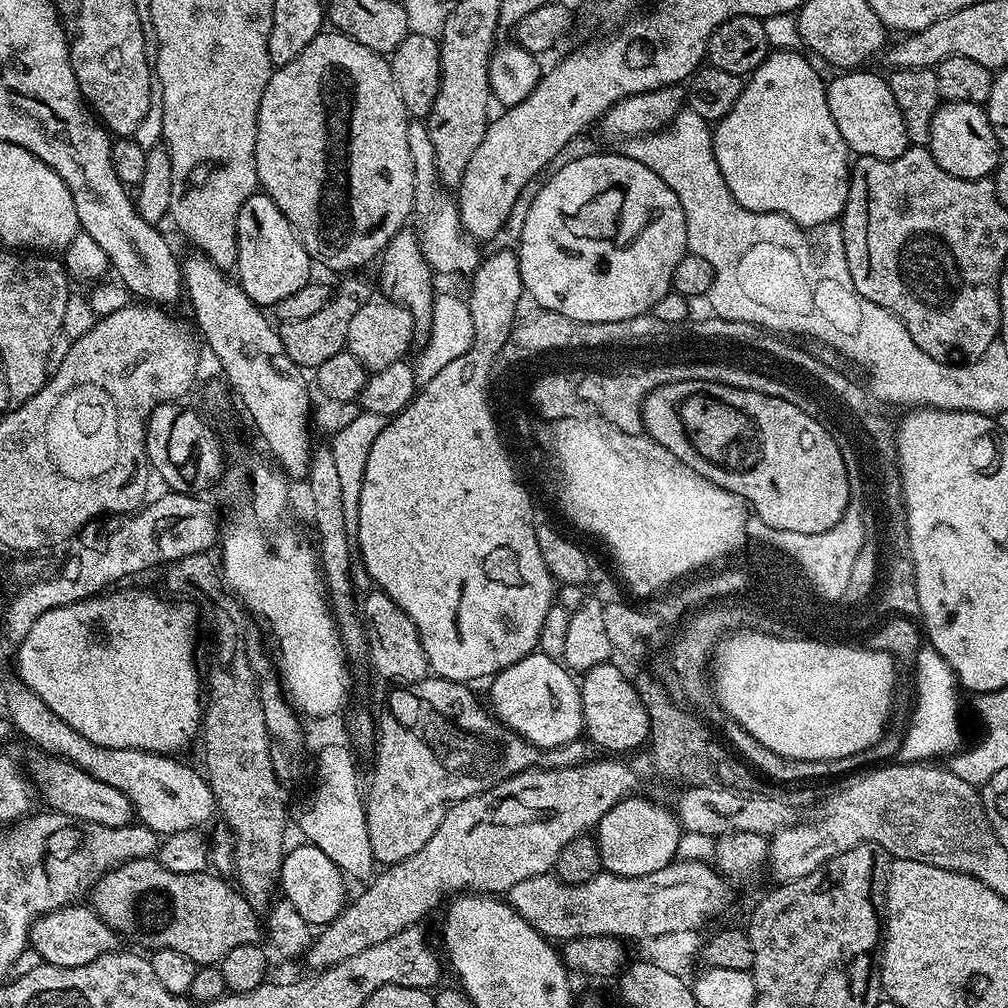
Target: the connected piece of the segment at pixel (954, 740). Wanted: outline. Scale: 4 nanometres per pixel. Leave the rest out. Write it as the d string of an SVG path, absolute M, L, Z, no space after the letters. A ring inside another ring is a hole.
M923 643L917 652L917 658L912 669L914 675L915 706L911 716L908 716L907 728L899 759L903 763L923 763L949 755L955 755L961 749L962 730L960 728L960 694L959 680L953 668L935 647Z

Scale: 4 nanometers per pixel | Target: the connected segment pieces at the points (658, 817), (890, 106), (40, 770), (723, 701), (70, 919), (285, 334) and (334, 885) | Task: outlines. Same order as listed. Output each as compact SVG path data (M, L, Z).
M641 794L624 797L618 806L609 810L594 829L594 839L600 847L600 863L603 871L619 876L654 874L662 866L677 859L680 851L682 829L671 807L663 808Z
M844 70L827 81L830 114L834 114L834 122L849 153L883 160L898 158L898 154L910 147L902 110L898 110L898 102L894 102L894 94L890 94L887 79L864 71L868 70Z
M40 754L37 757L32 764L30 780L39 799L41 796L51 811L72 816L77 822L101 824L111 828L121 828L133 823L134 809L130 798L126 798L122 790L114 790L114 786L98 782L90 774L86 774L69 760L61 760L59 756Z
M733 631L715 645L710 681L723 715L738 722L766 750L790 759L824 760L857 754L878 743L889 723L892 691L898 664L889 652L876 646L855 648L845 642L768 636L752 631Z
M73 902L65 908L55 908L45 916L39 916L28 931L28 943L45 964L73 968L94 962L102 954L115 952L118 948L116 932L92 907L84 902Z
M344 278L340 284L340 289L335 289L334 295L328 304L323 306L322 310L310 316L310 318L302 318L301 321L290 321L281 323L278 331L282 338L282 346L286 350L286 354L290 354L290 358L295 364L300 365L301 369L314 370L322 362L326 362L326 358L334 358L334 354L345 351L346 348L346 330L350 330L350 322L354 319L354 314L358 314L361 303L369 299L370 293L368 288L360 280L348 280L352 278Z
M309 842L301 843L297 848L289 847L284 861L280 864L279 891L283 899L289 900L294 910L298 910L302 918L306 918L308 924L313 926L331 924L334 918L338 918L346 903L346 895L344 896L346 876L318 846Z

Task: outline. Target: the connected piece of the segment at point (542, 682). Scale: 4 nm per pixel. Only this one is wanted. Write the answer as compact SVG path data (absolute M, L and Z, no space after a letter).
M534 651L491 677L487 703L500 723L523 736L535 748L547 750L581 739L584 732L582 698L577 677L555 656Z

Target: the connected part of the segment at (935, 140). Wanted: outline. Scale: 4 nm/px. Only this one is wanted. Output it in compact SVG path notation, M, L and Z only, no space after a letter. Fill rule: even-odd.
M944 102L930 122L930 138L926 145L934 162L954 178L987 180L1002 159L1002 149L990 126L987 111L970 102Z

